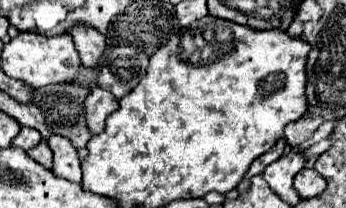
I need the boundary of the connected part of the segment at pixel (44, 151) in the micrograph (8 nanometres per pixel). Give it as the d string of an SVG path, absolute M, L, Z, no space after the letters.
M42 140L38 146L34 146L30 152L28 152L38 164L46 166L46 168L52 168L52 150L48 148L48 144Z

